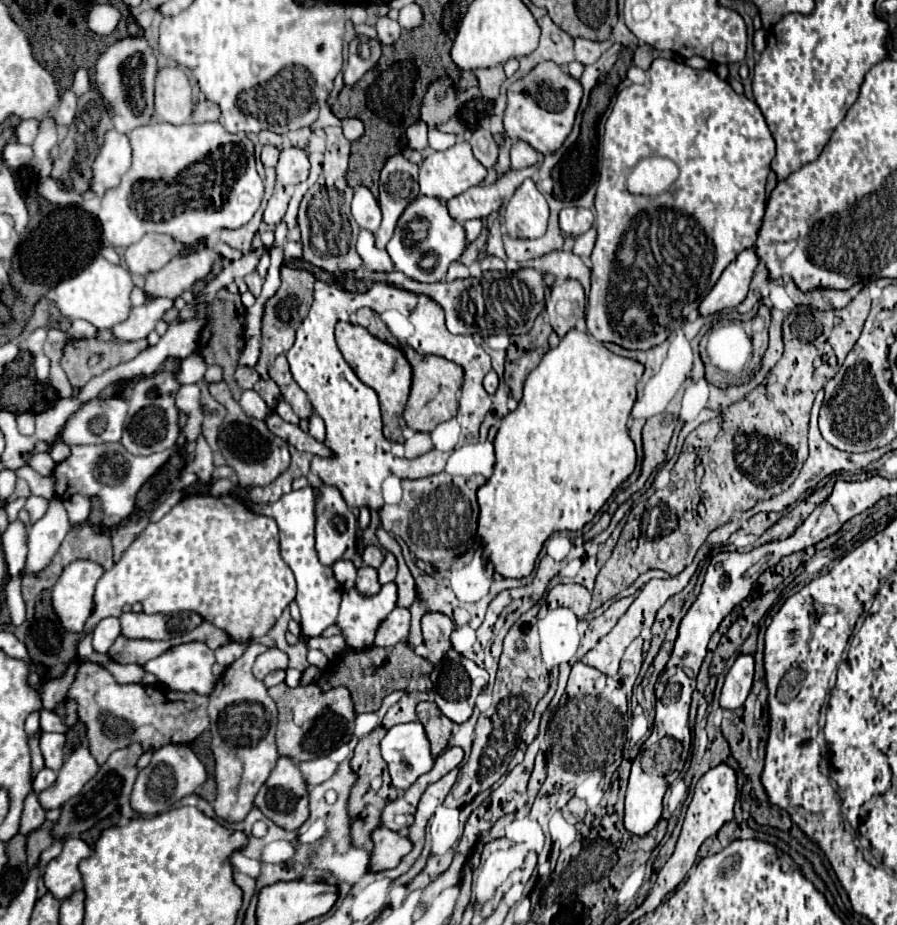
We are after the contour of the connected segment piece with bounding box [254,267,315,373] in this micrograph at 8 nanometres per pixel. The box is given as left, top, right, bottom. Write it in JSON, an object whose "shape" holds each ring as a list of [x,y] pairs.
{"shape":[[[281,269],[281,287],[279,291],[267,301],[265,313],[263,313],[263,345],[261,345],[261,357],[259,357],[255,370],[258,373],[268,373],[268,367],[275,361],[277,355],[287,353],[293,347],[297,325],[307,317],[309,305],[313,303],[313,283],[315,277],[305,269]]]}

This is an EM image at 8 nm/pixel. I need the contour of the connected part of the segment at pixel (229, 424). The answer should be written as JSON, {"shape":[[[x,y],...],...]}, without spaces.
{"shape":[[[225,381],[209,383],[209,393],[217,403],[221,403],[227,409],[227,415],[219,429],[219,447],[221,447],[221,453],[223,453],[227,465],[235,469],[239,485],[249,489],[249,487],[265,487],[265,485],[273,483],[289,467],[287,441],[283,441],[281,437],[271,433],[267,429],[265,421],[247,417],[243,413],[243,409],[239,407],[239,403],[233,401],[231,391]]]}

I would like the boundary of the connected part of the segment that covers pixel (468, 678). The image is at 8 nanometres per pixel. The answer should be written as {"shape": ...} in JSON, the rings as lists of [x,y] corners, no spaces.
{"shape":[[[459,657],[459,659],[443,659],[437,669],[431,675],[433,681],[433,693],[435,693],[435,703],[437,707],[443,711],[443,715],[447,715],[451,721],[455,723],[465,723],[471,715],[473,715],[473,707],[477,697],[483,693],[483,689],[487,687],[487,671],[477,667],[471,659]]]}

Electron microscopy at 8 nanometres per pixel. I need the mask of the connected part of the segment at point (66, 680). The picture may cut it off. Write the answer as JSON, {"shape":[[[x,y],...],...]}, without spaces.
{"shape":[[[73,661],[73,665],[69,665],[69,669],[61,677],[57,677],[41,687],[41,691],[39,691],[41,701],[47,711],[55,713],[57,707],[65,701],[65,693],[69,691],[69,685],[73,683],[73,673],[77,673],[77,665],[79,665],[79,661]]]}

